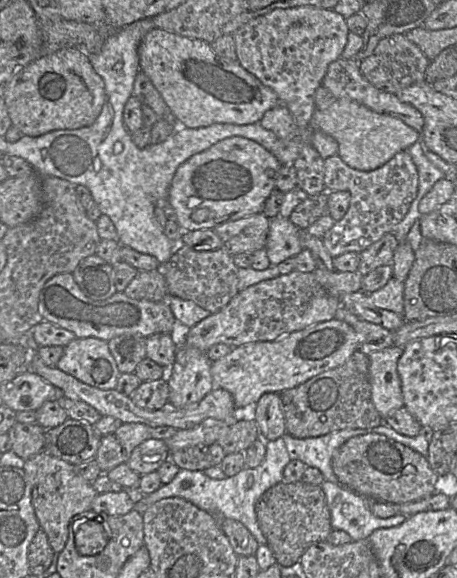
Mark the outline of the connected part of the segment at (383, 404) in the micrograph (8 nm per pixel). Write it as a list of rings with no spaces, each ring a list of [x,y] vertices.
[[[388,347],[369,355],[369,380],[374,406],[385,419],[404,406],[397,363],[403,347]]]

